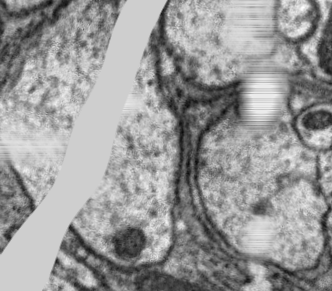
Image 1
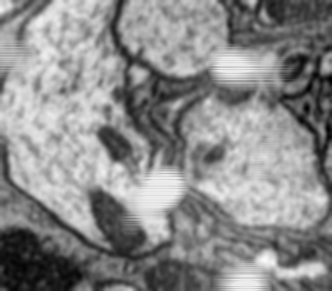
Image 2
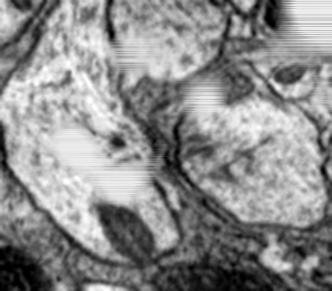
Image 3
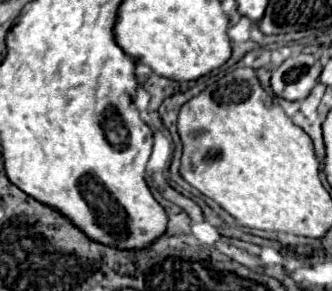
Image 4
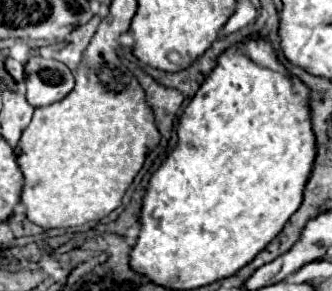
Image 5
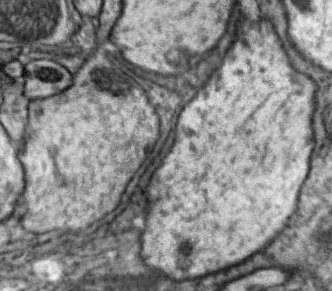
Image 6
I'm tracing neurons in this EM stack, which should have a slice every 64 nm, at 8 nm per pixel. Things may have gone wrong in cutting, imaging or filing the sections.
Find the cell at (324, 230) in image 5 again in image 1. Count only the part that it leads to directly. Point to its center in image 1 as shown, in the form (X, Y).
(86, 279)

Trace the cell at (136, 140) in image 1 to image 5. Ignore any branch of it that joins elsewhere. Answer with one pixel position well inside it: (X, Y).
(245, 147)

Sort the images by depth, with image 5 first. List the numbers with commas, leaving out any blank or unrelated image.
5, 6, 1, 3, 2, 4

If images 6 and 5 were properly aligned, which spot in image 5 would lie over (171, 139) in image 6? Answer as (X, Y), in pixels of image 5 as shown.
(168, 141)

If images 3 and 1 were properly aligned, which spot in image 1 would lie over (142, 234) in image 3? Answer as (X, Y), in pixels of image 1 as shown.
(137, 233)

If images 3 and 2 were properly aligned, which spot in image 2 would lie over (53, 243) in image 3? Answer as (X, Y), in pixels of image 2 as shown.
(59, 241)

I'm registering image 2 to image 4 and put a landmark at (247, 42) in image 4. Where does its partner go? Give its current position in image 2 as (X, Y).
(247, 35)

